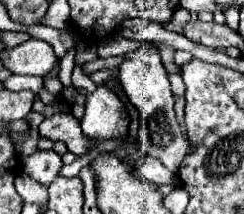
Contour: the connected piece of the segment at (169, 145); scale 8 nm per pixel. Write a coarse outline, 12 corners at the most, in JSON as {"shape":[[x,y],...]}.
{"shape":[[158,46],[124,54],[118,78],[142,114],[142,150],[176,172],[190,142]]}

